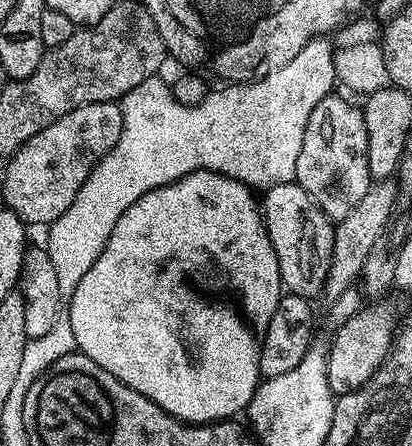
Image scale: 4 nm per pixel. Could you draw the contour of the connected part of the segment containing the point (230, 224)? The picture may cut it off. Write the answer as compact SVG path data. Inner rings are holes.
M197 170L183 178L175 177L172 184L156 188L152 192L140 196L126 212L116 220L116 228L112 228L112 236L108 236L108 244L104 244L104 252L96 256L92 268L84 272L84 280L76 284L76 292L68 300L68 317L72 324L72 336L76 336L76 347L84 356L96 360L104 372L112 372L128 388L140 392L148 400L152 400L164 412L173 418L191 424L204 422L225 422L233 419L249 407L252 396L260 385L258 347L262 331L266 329L268 320L272 320L272 312L276 312L276 304L284 293L280 264L276 260L276 252L268 240L266 225L262 223L262 212L259 199L254 198L255 191L235 178L217 174L211 170Z

